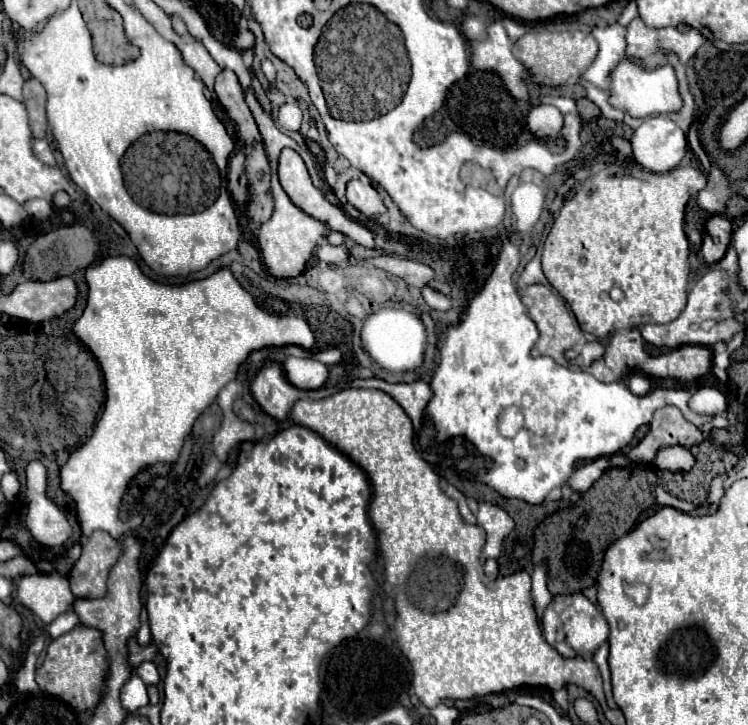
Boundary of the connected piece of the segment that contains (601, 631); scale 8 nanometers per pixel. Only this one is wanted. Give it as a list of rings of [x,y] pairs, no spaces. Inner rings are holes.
[[[582,593],[574,595],[556,595],[552,603],[544,609],[542,615],[542,633],[546,641],[562,655],[562,657],[584,657],[592,659],[600,645],[608,639],[610,629],[604,615],[596,609],[596,605],[586,599]]]

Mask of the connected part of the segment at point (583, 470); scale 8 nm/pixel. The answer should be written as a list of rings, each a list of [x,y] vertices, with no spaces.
[[[600,457],[600,459],[596,459],[596,461],[592,461],[592,463],[588,463],[588,465],[584,465],[584,467],[580,467],[580,469],[576,469],[570,477],[568,477],[568,481],[566,481],[566,485],[572,489],[572,491],[576,491],[576,493],[582,493],[582,491],[588,491],[590,489],[590,485],[608,469],[608,459],[604,459],[604,457]]]

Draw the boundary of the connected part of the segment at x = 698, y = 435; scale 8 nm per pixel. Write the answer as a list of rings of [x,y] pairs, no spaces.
[[[664,407],[656,411],[656,417],[650,423],[648,435],[628,453],[628,459],[634,463],[652,463],[658,449],[670,445],[694,447],[704,441],[702,431],[688,423],[676,407]]]

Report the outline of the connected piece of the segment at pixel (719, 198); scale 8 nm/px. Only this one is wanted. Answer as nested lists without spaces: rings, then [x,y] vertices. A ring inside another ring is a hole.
[[[714,167],[710,171],[708,185],[696,195],[696,205],[698,209],[702,209],[708,215],[720,215],[724,213],[730,195],[732,195],[732,189],[730,189],[728,179],[724,177],[724,173],[718,167]]]

